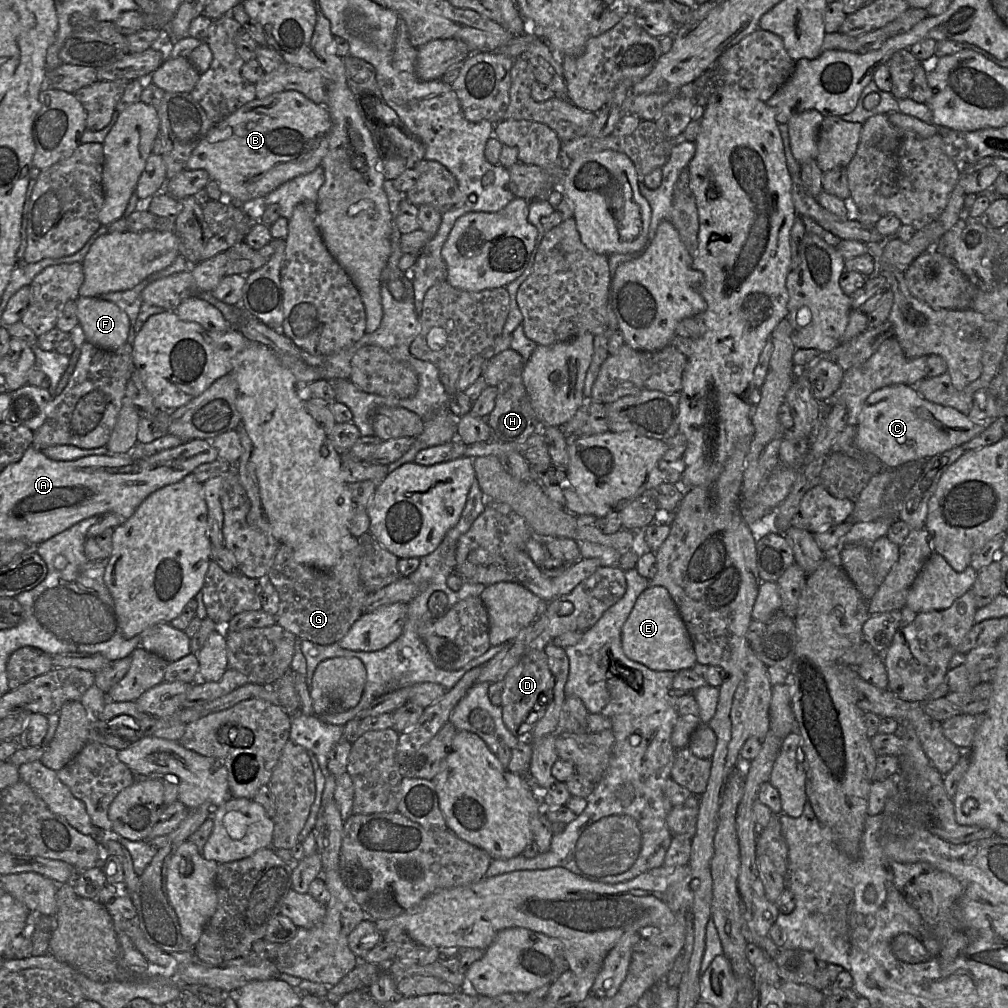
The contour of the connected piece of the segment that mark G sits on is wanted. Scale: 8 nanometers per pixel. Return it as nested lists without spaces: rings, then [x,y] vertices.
[[[355,537],[350,542],[350,549],[329,570],[318,570],[296,562],[292,549],[280,545],[266,577],[279,595],[279,608],[275,615],[278,625],[299,640],[319,645],[338,643],[364,614],[364,602],[369,593],[360,581],[360,564],[360,545]]]

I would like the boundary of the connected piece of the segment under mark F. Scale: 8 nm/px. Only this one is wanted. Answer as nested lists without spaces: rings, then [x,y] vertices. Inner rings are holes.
[[[82,296],[75,302],[85,341],[106,350],[116,350],[127,342],[130,321],[115,303]]]

